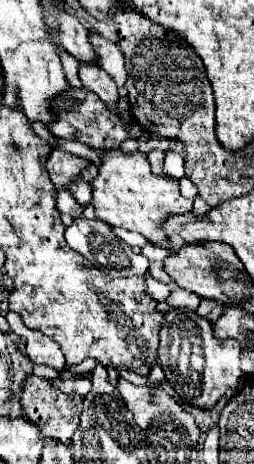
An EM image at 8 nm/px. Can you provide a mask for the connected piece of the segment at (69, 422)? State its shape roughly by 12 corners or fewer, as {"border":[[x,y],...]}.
{"border":[[26,378],[24,417],[44,437],[68,443],[82,397]]}

